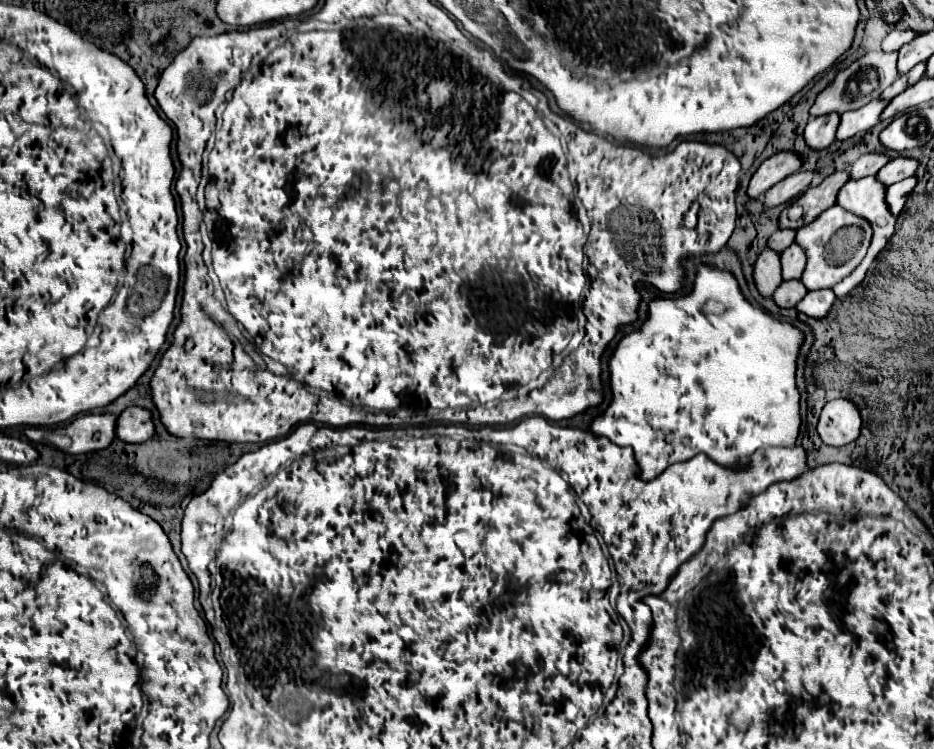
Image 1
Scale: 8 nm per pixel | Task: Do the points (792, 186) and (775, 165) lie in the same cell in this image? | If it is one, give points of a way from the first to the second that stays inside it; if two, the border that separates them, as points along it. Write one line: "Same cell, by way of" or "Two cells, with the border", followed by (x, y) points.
Two cells, with the border (762, 198), (772, 186), (800, 170)

